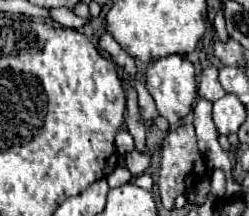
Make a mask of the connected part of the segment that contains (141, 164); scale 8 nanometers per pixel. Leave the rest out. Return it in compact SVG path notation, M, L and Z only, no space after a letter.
M132 151L132 153L126 153L126 161L128 161L128 171L132 175L140 175L142 171L148 169L150 155L142 155L138 151Z

